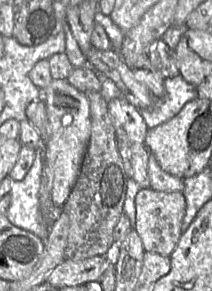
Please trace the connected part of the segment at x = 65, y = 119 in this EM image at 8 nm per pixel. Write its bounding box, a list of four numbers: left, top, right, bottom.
[42,79,91,207]

